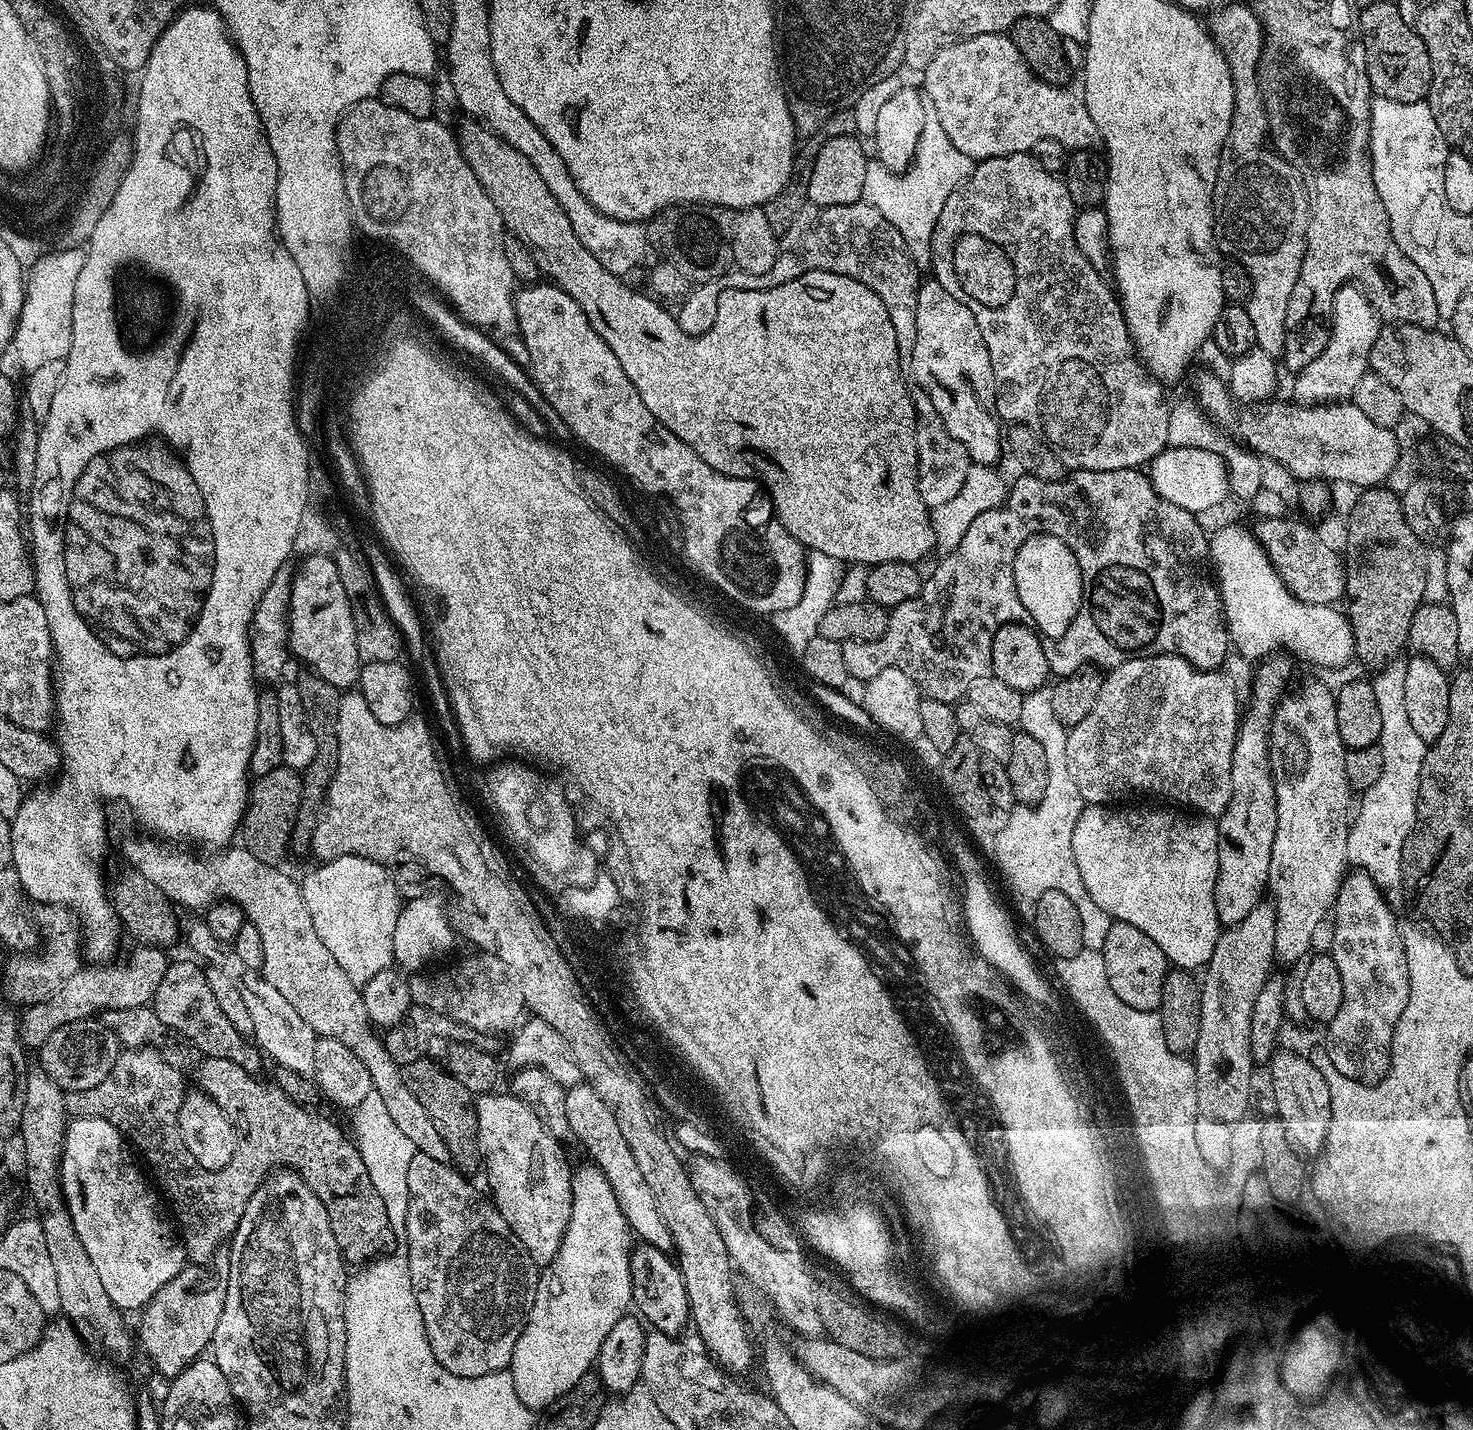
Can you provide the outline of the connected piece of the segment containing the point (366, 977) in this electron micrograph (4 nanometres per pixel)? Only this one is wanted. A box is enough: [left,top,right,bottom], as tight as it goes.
[302,856,402,986]

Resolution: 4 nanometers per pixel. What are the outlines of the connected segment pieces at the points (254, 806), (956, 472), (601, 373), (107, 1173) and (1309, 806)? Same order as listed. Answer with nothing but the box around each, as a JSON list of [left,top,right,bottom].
[[242,766,304,866],[910,383,973,509],[515,282,806,614],[58,1116,186,1310],[1267,684,1354,964]]

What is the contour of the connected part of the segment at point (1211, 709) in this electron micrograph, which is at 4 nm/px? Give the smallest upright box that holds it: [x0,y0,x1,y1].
[1068,652,1242,818]

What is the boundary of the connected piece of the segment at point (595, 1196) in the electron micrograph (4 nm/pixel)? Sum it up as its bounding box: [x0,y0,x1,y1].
[510,1162,634,1408]

